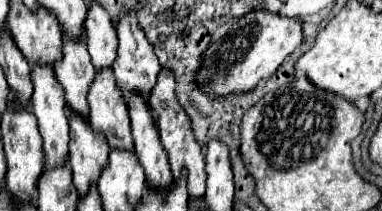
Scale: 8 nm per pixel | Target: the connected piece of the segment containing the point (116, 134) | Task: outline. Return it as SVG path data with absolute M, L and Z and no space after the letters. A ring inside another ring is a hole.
M104 69L104 73L96 75L88 93L88 103L90 125L96 133L106 137L110 149L132 151L128 107L124 105L124 97L120 97L120 91L112 81L112 69Z

